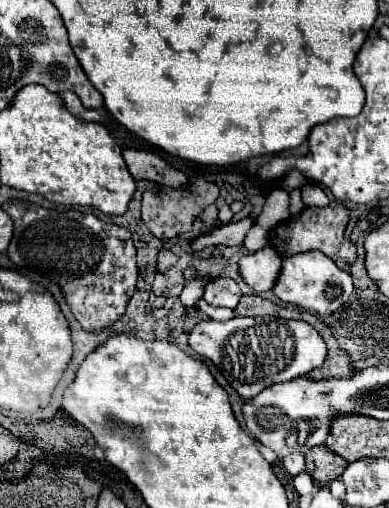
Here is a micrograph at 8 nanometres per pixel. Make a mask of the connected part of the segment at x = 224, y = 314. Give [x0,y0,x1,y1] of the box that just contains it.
[194,298,234,320]

